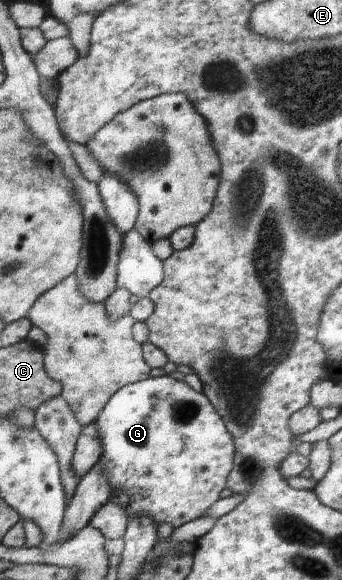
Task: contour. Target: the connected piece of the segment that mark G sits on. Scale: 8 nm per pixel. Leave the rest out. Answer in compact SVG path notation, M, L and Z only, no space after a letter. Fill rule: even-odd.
M169 375L150 378L128 384L112 394L105 404L104 409L98 414L95 424L103 445L101 463L102 467L110 474L112 480L112 491L110 492L109 502L118 504L126 512L127 521L129 519L140 519L141 515L148 516L157 526L168 522L177 528L186 522L200 518L206 513L218 500L219 493L227 486L228 476L232 471L234 463L235 447L232 436L227 430L224 420L217 414L216 408L207 400L203 393L196 392L185 381L177 381Z

